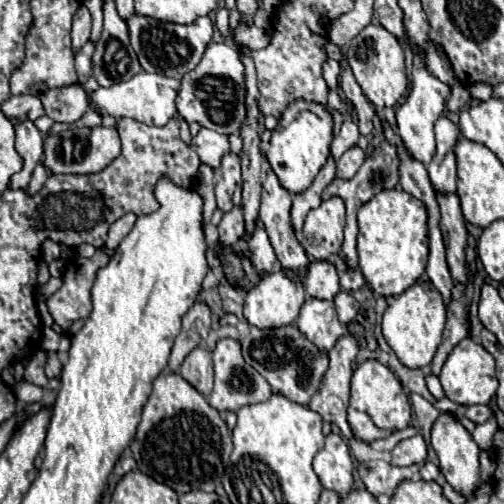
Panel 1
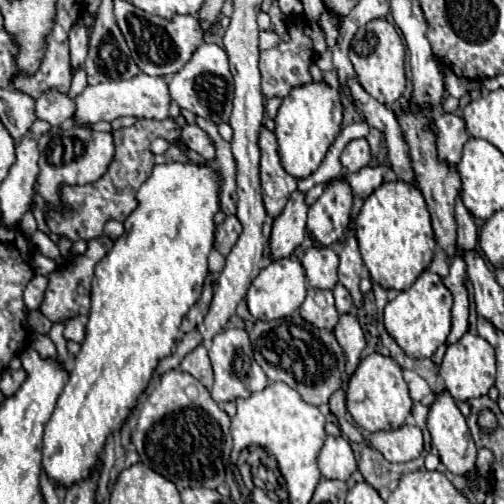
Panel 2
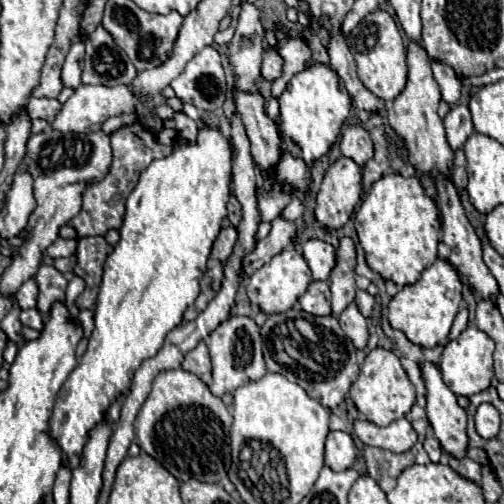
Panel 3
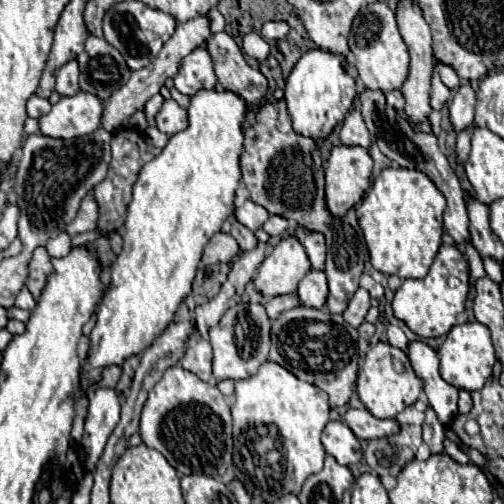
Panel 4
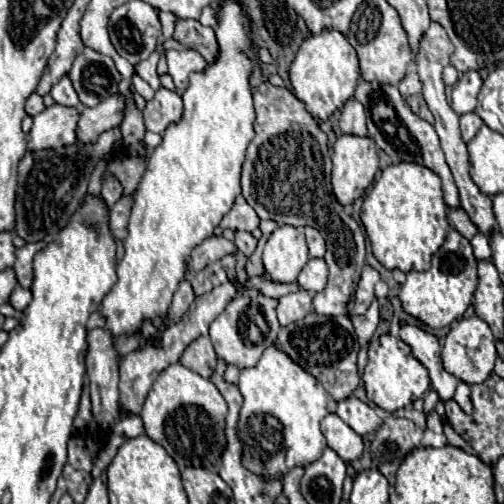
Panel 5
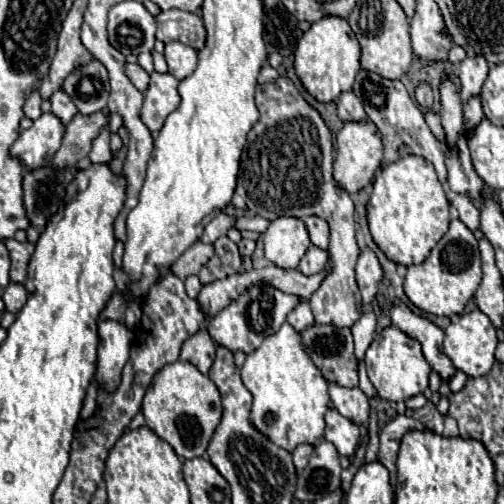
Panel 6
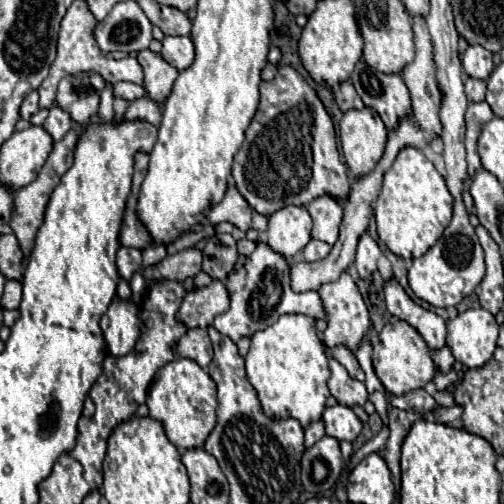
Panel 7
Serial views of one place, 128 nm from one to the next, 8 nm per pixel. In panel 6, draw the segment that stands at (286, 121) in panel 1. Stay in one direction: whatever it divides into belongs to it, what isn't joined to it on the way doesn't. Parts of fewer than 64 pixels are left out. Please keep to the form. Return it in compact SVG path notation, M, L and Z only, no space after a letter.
M324 16L304 32L296 46L294 68L304 88L320 102L330 102L340 92L352 90L354 76L360 70L360 44L350 34L350 24L340 16Z

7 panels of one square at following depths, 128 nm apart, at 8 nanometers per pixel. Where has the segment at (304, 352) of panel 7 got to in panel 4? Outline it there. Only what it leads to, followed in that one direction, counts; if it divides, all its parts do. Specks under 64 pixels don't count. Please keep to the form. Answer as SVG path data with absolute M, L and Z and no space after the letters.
M268 360L254 376L236 380L236 402L232 406L234 434L256 424L274 424L282 436L282 448L286 458L286 472L282 488L284 492L300 492L304 480L310 474L320 472L324 464L324 446L320 442L322 430L328 424L328 394L314 384L298 380L284 366Z

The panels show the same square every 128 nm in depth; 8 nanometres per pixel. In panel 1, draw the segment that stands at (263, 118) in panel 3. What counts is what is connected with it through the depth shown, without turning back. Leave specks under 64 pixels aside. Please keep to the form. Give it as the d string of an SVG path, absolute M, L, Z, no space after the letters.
M268 170L266 178L262 182L260 220L266 226L272 248L274 248L278 260L282 262L282 266L304 276L310 260L308 260L302 244L298 242L296 234L292 232L290 204L292 204L292 194L278 182L276 174L272 170Z

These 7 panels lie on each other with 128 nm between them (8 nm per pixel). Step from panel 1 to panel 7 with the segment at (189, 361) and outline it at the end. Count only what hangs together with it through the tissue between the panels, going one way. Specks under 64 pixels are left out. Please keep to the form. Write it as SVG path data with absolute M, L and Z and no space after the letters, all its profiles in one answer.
M192 328L178 340L178 356L190 358L200 364L202 370L208 370L208 364L212 360L212 342L208 338L206 328Z

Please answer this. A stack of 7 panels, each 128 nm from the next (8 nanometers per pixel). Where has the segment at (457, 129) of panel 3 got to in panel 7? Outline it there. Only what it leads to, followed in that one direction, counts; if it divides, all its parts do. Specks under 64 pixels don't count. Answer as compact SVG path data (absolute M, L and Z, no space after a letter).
M468 46L468 50L462 56L462 66L468 76L472 78L488 78L494 64L492 64L492 52L488 52L482 46Z

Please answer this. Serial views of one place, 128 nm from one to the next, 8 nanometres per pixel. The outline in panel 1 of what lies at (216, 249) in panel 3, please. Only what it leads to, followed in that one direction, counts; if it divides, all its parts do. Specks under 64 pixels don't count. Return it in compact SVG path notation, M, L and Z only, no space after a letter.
M236 206L224 214L222 222L218 224L218 234L220 234L220 244L226 244L226 246L234 246L242 238L244 218L240 212L240 206Z

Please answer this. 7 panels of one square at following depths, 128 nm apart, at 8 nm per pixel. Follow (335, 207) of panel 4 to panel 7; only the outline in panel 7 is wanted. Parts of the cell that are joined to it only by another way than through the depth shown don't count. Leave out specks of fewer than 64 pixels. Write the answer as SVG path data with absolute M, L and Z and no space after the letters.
M372 108L344 112L340 120L340 144L354 176L372 172L384 152L386 136L388 130Z

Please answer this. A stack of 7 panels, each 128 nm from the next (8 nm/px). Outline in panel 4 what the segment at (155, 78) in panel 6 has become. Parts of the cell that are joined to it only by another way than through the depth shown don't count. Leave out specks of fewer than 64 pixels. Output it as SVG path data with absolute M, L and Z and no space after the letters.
M164 100L160 112L156 114L156 128L168 136L184 130L188 126L188 114L176 100Z

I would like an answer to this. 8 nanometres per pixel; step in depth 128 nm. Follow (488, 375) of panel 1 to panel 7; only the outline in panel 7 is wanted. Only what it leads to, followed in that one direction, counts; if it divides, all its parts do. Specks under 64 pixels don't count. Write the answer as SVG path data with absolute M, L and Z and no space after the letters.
M470 308L448 322L446 344L458 362L468 368L480 368L492 358L498 340L494 314L484 308Z

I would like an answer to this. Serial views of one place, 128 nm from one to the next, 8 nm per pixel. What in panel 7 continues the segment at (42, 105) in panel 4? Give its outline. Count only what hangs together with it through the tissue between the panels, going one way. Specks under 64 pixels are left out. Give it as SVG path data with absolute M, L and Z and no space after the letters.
M36 90L28 92L28 96L24 98L24 102L22 102L22 106L20 106L20 118L22 118L22 120L30 120L30 116L32 116L34 112L38 112L38 92L36 92Z

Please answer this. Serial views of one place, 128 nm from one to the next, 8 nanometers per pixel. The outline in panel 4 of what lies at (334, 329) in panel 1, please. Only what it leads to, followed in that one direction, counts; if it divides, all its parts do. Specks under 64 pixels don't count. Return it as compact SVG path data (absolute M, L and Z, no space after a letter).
M310 270L298 284L298 296L304 306L324 308L328 298L328 282L322 270Z

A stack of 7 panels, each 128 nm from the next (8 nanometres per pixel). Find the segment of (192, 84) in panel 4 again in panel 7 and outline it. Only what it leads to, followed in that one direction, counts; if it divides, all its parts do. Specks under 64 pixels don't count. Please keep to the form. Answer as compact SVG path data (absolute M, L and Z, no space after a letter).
M166 36L162 40L162 58L178 70L184 70L194 60L194 44L190 36Z

